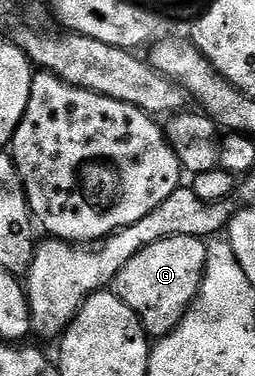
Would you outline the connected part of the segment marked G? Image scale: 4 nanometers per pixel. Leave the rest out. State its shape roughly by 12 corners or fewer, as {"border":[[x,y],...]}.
{"border":[[207,244],[140,249],[112,290],[147,336],[180,325],[198,296]]}

